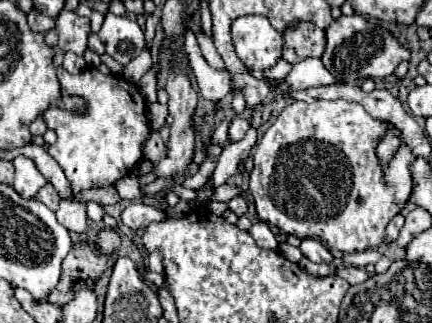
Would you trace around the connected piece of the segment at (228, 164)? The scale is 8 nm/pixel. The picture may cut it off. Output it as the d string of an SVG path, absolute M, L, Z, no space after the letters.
M251 126L241 142L233 142L229 146L223 146L223 152L221 152L219 160L217 160L217 168L213 172L213 186L221 186L231 176L237 174L239 164L249 156L255 142L257 142L257 130Z

